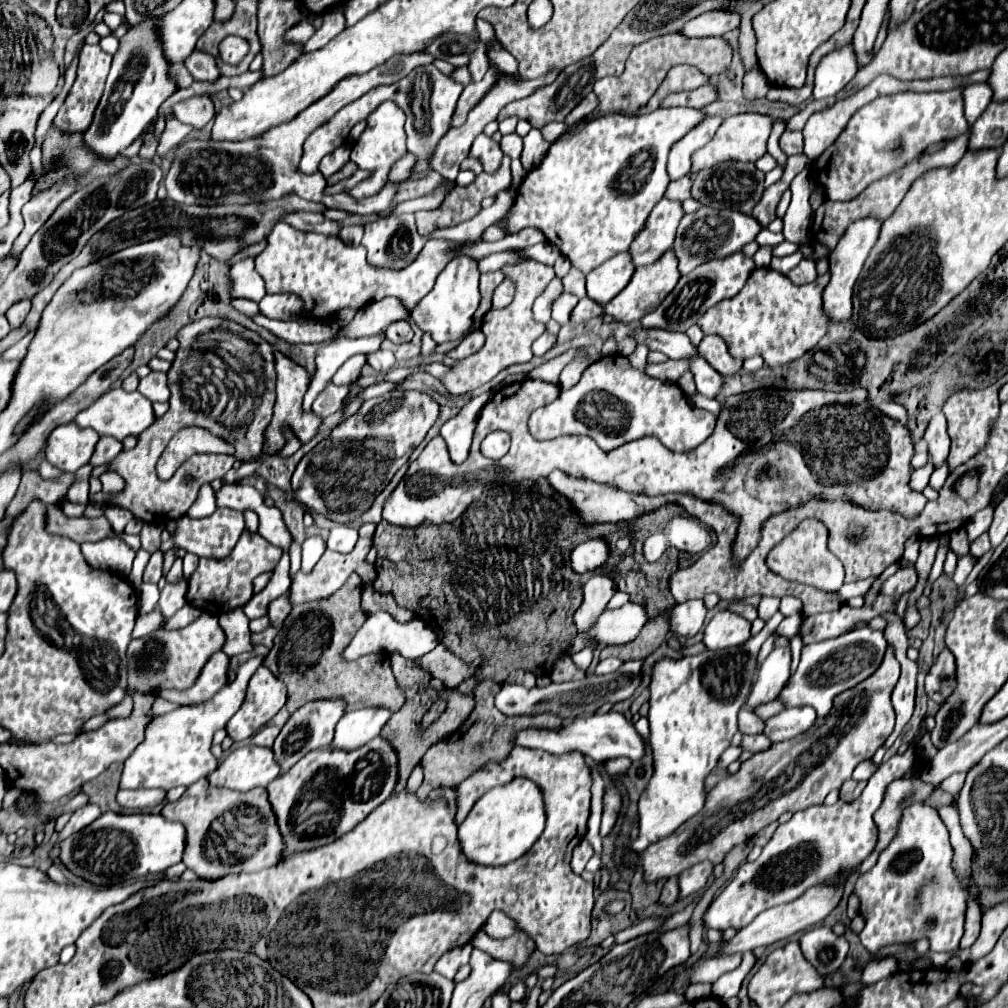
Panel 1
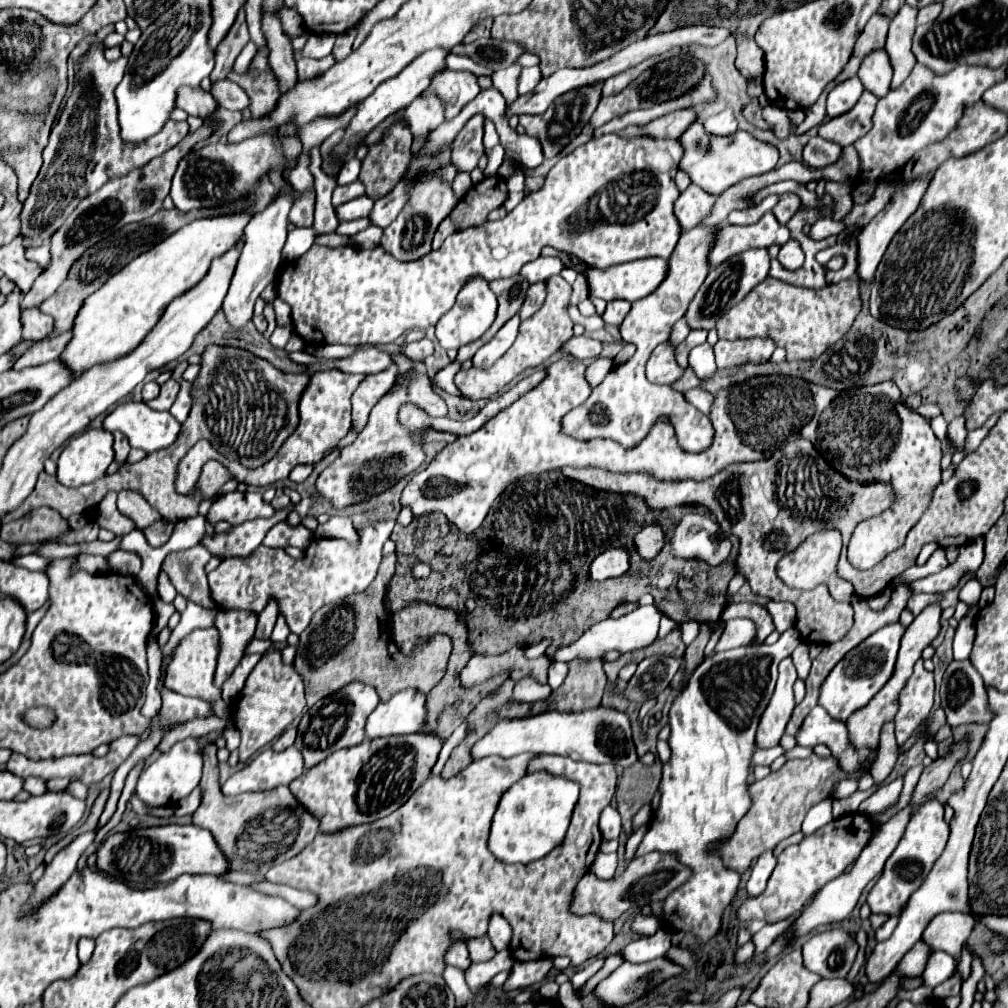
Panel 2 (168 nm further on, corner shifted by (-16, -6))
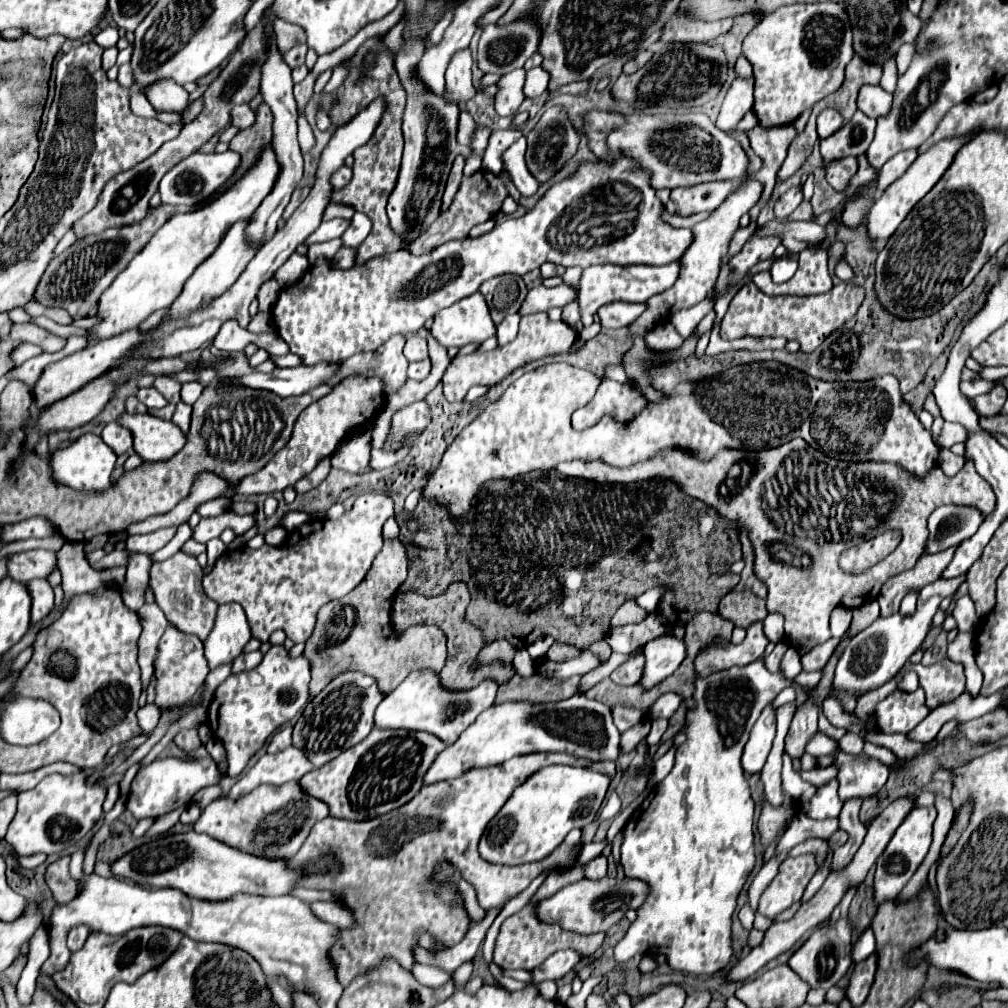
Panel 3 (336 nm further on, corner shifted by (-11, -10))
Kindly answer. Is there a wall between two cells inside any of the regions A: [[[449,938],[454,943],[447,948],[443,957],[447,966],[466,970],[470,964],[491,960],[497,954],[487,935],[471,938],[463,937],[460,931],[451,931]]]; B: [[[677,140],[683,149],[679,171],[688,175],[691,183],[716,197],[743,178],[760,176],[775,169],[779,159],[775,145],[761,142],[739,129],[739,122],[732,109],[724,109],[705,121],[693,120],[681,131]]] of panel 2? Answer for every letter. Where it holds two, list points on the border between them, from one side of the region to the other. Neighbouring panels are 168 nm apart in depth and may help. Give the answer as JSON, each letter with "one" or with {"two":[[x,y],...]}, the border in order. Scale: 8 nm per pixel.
{"A":{"two":[[454,942],[458,941],[464,944],[472,962]]},"B":{"two":[[703,121],[703,126],[709,132],[717,135],[726,135],[736,131],[738,128]]}}

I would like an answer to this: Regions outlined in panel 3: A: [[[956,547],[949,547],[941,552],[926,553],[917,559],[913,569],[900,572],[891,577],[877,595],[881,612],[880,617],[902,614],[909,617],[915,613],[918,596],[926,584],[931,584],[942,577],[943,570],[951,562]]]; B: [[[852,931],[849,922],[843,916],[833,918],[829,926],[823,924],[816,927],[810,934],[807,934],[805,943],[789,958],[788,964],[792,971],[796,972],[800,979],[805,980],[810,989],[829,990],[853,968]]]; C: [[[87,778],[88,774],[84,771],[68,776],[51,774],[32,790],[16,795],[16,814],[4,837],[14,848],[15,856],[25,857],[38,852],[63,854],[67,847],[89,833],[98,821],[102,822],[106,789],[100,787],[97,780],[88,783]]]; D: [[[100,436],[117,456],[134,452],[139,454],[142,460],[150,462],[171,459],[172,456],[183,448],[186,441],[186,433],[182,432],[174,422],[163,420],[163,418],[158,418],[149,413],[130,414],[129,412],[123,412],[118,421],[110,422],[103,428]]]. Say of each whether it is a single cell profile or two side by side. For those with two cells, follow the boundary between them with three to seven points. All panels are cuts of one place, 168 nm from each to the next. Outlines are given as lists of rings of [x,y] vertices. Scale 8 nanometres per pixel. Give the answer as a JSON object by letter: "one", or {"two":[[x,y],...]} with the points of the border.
{"A":{"two":[[917,592],[913,589],[900,602],[898,605],[899,612]]},"B":"one","C":"one","D":{"two":[[118,421],[131,434],[131,451]]}}

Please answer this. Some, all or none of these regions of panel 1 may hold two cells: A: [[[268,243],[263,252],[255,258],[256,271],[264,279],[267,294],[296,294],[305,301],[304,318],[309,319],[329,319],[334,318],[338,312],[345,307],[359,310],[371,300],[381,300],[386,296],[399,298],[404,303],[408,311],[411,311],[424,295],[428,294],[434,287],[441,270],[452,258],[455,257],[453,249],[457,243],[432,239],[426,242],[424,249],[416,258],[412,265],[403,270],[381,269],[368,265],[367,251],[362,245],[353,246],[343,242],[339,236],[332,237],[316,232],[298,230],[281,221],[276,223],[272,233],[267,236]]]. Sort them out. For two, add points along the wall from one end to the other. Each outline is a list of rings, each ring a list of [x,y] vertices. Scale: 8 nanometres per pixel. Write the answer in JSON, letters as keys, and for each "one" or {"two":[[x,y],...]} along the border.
{"A":"one"}

